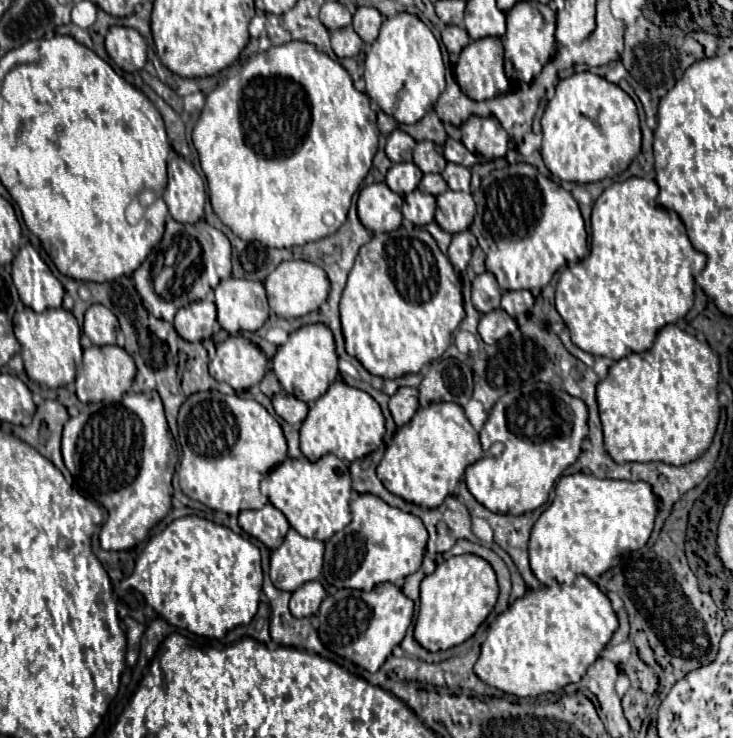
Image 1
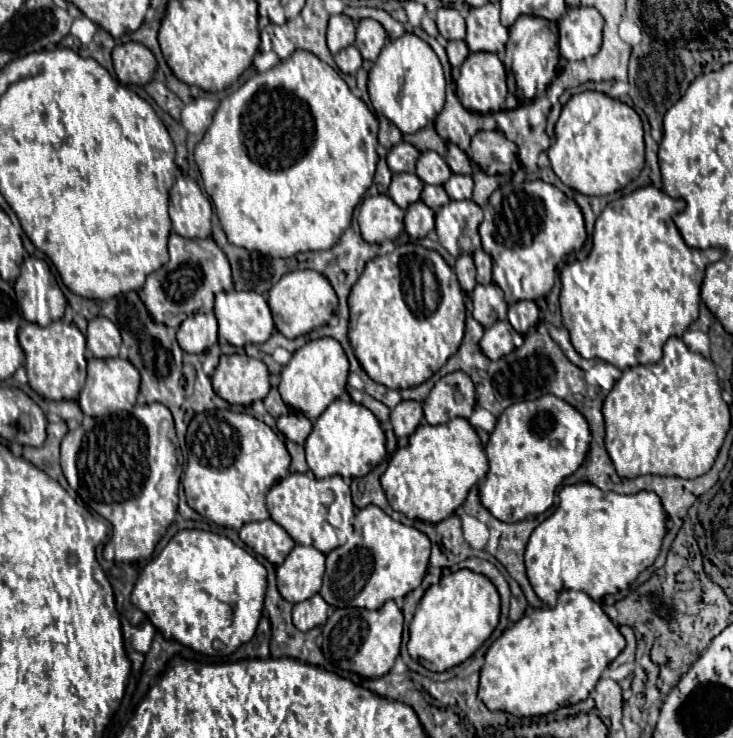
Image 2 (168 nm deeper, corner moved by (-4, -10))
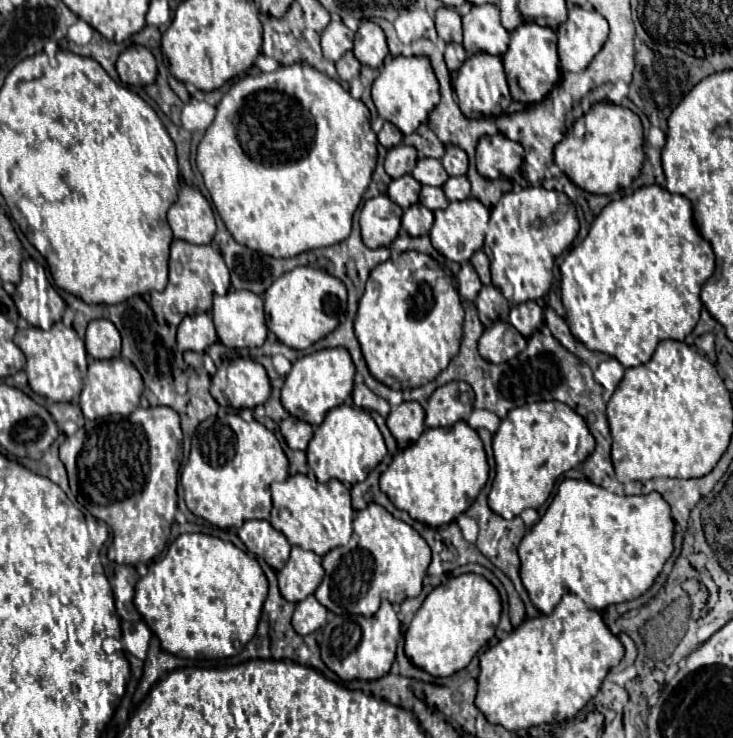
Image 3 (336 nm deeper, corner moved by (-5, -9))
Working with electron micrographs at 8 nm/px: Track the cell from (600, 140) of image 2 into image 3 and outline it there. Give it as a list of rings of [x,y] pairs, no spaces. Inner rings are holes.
[[[599,101],[567,131],[565,139],[555,147],[557,167],[583,191],[595,195],[611,195],[629,187],[643,165],[644,135],[641,119],[627,107]]]

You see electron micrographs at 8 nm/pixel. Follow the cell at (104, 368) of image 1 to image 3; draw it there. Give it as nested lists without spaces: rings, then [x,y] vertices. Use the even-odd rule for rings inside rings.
[[[93,359],[88,365],[87,377],[83,383],[79,406],[85,419],[97,419],[105,415],[129,415],[139,405],[139,397],[143,391],[143,381],[137,369],[123,359]]]

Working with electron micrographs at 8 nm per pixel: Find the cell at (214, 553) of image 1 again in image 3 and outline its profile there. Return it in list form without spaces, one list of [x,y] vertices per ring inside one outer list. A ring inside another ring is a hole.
[[[185,533],[179,535],[167,553],[149,565],[149,573],[137,581],[135,607],[149,629],[159,637],[161,649],[177,657],[233,657],[245,647],[257,631],[263,601],[267,597],[267,577],[255,557],[237,549],[229,541],[213,535]]]

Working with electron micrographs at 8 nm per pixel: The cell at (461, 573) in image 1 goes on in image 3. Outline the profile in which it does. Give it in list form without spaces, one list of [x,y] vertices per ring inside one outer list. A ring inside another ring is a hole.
[[[463,573],[451,579],[447,585],[439,585],[427,595],[421,609],[415,613],[413,621],[405,631],[405,655],[413,665],[425,669],[433,677],[453,675],[455,671],[467,667],[473,655],[495,635],[495,629],[499,625],[499,615],[501,615],[501,597],[497,589],[481,575]]]

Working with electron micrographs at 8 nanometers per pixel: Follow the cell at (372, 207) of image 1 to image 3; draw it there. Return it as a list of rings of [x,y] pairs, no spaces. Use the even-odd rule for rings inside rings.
[[[387,195],[367,199],[359,213],[361,237],[365,245],[369,245],[371,249],[387,247],[399,233],[401,217],[403,209]]]

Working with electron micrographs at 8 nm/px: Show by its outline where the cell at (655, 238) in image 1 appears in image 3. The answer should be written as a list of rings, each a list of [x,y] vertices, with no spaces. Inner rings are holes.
[[[647,185],[647,187],[641,187],[637,189],[633,195],[629,197],[623,197],[619,201],[611,201],[599,215],[597,219],[593,221],[591,229],[589,229],[589,235],[579,243],[579,245],[569,250],[560,265],[561,278],[560,278],[560,291],[563,307],[567,311],[567,325],[573,333],[573,337],[583,343],[589,351],[601,351],[601,353],[607,353],[611,357],[615,357],[623,367],[637,367],[637,365],[643,365],[645,361],[651,359],[651,355],[655,353],[657,345],[665,339],[675,339],[675,341],[683,341],[691,329],[695,327],[695,323],[699,321],[699,311],[703,309],[703,303],[701,303],[701,297],[699,297],[699,291],[701,291],[701,285],[713,275],[713,269],[715,269],[715,263],[713,263],[713,249],[711,245],[699,235],[699,231],[695,229],[693,225],[693,209],[691,209],[691,203],[683,197],[683,195],[673,195],[669,193],[667,189],[659,187],[659,185]]]

